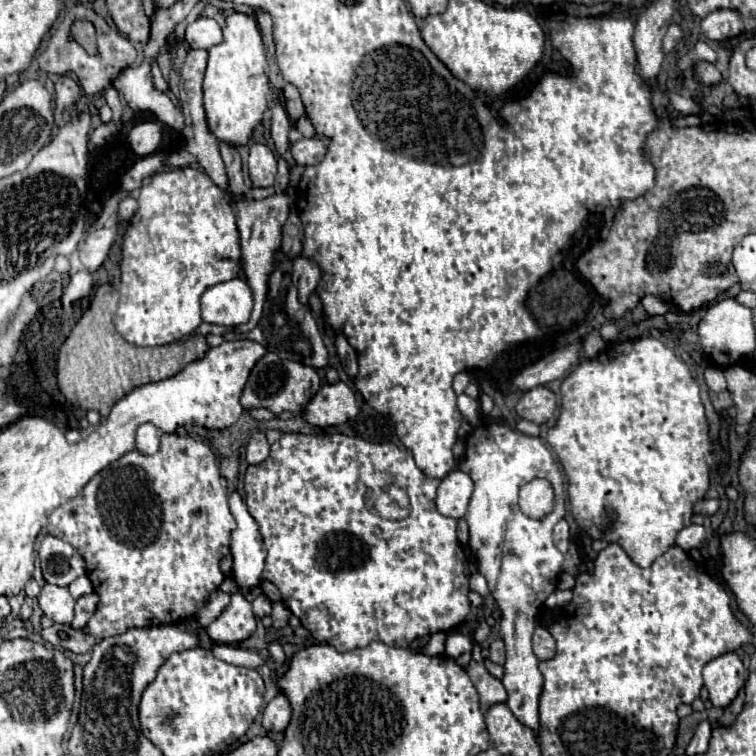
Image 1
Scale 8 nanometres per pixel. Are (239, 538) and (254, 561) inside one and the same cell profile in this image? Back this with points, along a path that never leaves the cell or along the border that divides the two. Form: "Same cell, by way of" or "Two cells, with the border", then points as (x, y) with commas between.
Same cell, by way of (251, 546)

